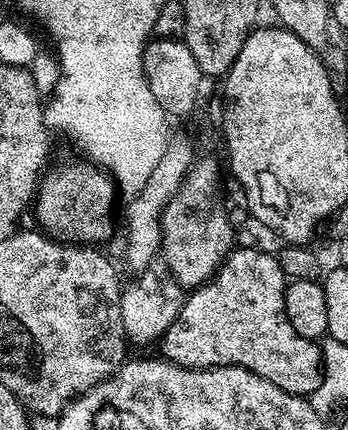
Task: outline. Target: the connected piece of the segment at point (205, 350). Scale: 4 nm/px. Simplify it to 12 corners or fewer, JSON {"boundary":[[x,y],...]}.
{"boundary":[[229,252],[159,355],[319,393],[322,348],[286,318],[279,259]]}

